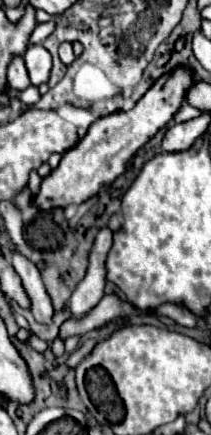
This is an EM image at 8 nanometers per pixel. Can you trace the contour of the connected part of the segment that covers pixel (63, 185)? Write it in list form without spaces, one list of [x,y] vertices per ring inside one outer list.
[[[177,67],[175,71],[171,71],[171,75],[163,75],[163,79],[157,79],[155,85],[135,103],[133,109],[95,119],[85,137],[63,155],[59,167],[41,181],[41,191],[37,197],[33,197],[35,207],[49,211],[55,207],[67,207],[71,203],[83,203],[97,195],[101,189],[111,187],[113,181],[125,173],[129,159],[161,127],[165,127],[169,119],[173,119],[175,111],[185,101],[183,91],[187,91],[187,83],[193,83],[191,71],[187,71],[185,67]]]

